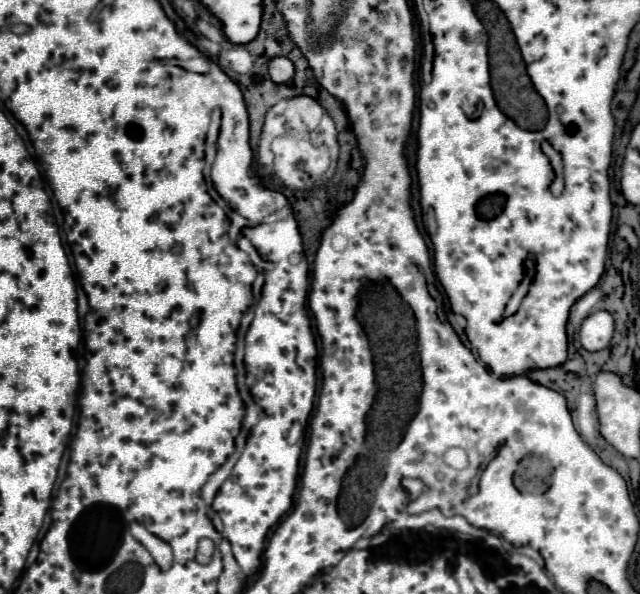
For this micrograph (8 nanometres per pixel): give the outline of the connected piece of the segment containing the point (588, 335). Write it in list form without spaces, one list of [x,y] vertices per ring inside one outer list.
[[[608,311],[588,315],[580,327],[580,343],[586,351],[602,351],[608,347],[614,333],[614,319]]]

